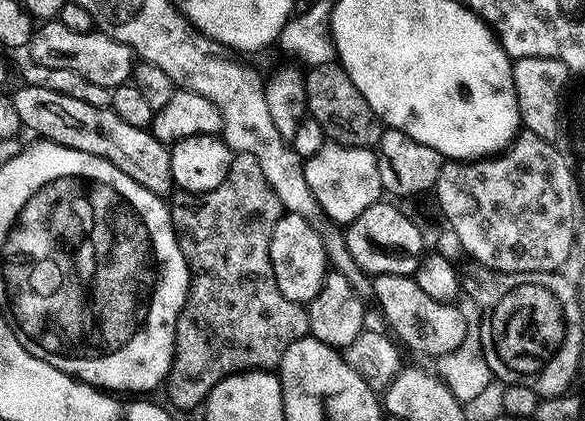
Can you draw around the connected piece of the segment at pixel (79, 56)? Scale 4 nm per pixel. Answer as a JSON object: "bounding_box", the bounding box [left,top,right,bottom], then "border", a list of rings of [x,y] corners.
{"bounding_box":[25,18,137,88],"border":[[[58,18],[44,20],[36,27],[31,40],[25,49],[30,63],[37,66],[53,66],[56,70],[73,70],[81,74],[81,78],[89,78],[89,82],[97,82],[97,86],[116,88],[118,84],[128,83],[132,79],[137,57],[129,46],[109,38],[103,32],[92,30],[85,34],[77,34],[77,30],[69,30]]]}

